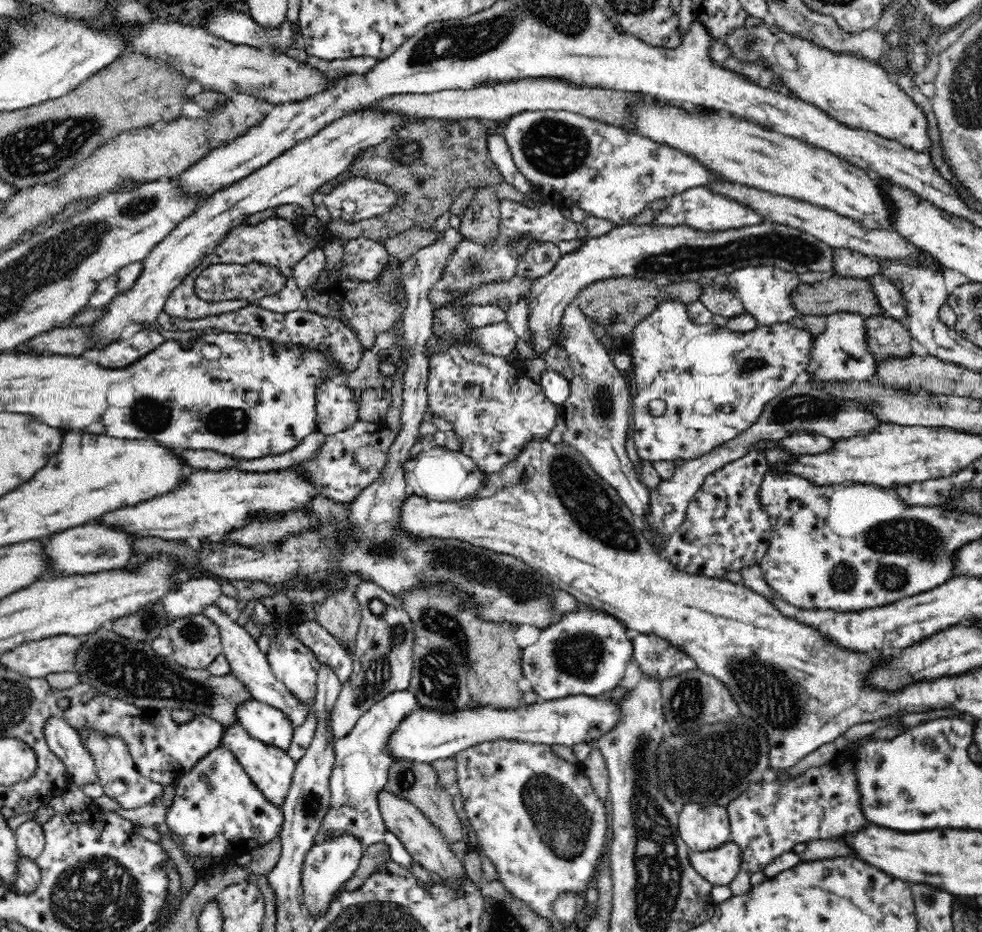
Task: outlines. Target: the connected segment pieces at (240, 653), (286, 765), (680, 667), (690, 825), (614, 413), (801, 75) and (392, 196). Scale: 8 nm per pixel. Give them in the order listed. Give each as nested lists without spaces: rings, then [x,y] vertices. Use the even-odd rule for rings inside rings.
[[[216,603],[206,605],[202,613],[220,631],[221,654],[229,664],[230,673],[234,674],[248,688],[248,692],[254,700],[278,708],[281,712],[288,715],[288,719],[292,721],[292,726],[298,728],[306,720],[307,715],[312,712],[311,708],[307,704],[303,704],[296,695],[287,689],[287,686],[283,682],[280,682],[276,678],[269,665],[267,655],[262,653],[262,650],[258,647],[257,640],[252,638],[243,626],[236,623],[233,615],[224,614],[224,611]]]
[[[238,720],[223,730],[221,744],[239,760],[244,770],[251,776],[254,784],[264,793],[264,796],[280,807],[288,794],[297,763],[287,751],[256,739],[242,727],[242,723]]]
[[[639,633],[633,638],[632,646],[633,658],[638,663],[638,667],[644,669],[646,675],[656,676],[656,679],[660,679],[660,682],[666,677],[696,669],[696,661],[688,653],[684,653],[682,649],[678,649],[676,645],[672,645],[670,641],[666,641],[664,637],[656,635],[656,633]]]
[[[684,804],[679,812],[678,830],[691,852],[706,852],[730,840],[730,820],[726,807]]]
[[[570,302],[565,306],[560,327],[560,346],[569,354],[573,377],[569,380],[569,397],[562,404],[557,405],[556,426],[552,429],[549,441],[552,444],[574,447],[577,452],[580,452],[587,463],[592,466],[592,469],[604,481],[611,484],[620,499],[626,504],[626,507],[641,522],[650,512],[651,492],[644,487],[634,464],[630,462],[630,458],[626,454],[626,444],[624,442],[629,439],[630,414],[628,412],[631,410],[630,393],[628,393],[629,384],[626,383],[624,373],[614,366],[613,360],[610,359],[604,345],[598,342],[598,339],[594,336],[589,319],[586,318],[575,302]]]
[[[769,21],[763,26],[748,28],[744,24],[740,28],[734,28],[722,41],[731,48],[732,56],[736,56],[736,59],[744,60],[746,63],[763,60],[764,67],[776,72],[777,85],[788,89],[788,93],[792,93],[804,102],[817,106],[845,126],[873,132],[883,136],[884,139],[894,140],[912,151],[930,152],[932,141],[928,135],[928,119],[924,111],[897,84],[890,82],[888,72],[879,63],[845,52],[830,52],[827,48],[816,46],[803,38],[786,34],[783,30],[773,27]]]
[[[348,177],[320,196],[334,220],[359,221],[394,206],[397,194],[385,184],[364,177]]]

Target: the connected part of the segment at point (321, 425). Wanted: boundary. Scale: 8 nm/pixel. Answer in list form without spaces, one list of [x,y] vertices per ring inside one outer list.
[[[326,379],[317,386],[315,393],[316,432],[327,437],[350,429],[359,420],[358,391]]]

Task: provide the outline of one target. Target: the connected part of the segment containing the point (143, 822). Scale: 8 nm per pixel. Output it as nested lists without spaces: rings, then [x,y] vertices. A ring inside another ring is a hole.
[[[172,784],[164,785],[164,794],[156,798],[154,804],[142,808],[127,809],[120,808],[115,811],[122,818],[132,821],[137,826],[160,826],[166,824],[166,814],[168,806],[175,798],[175,786]]]

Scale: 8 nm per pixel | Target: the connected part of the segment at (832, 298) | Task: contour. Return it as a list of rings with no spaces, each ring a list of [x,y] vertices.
[[[836,274],[825,277],[824,280],[814,284],[799,282],[795,292],[792,292],[791,302],[800,315],[829,316],[834,312],[852,312],[863,316],[865,319],[872,316],[884,316],[884,309],[876,299],[876,292],[868,279],[840,277]]]

